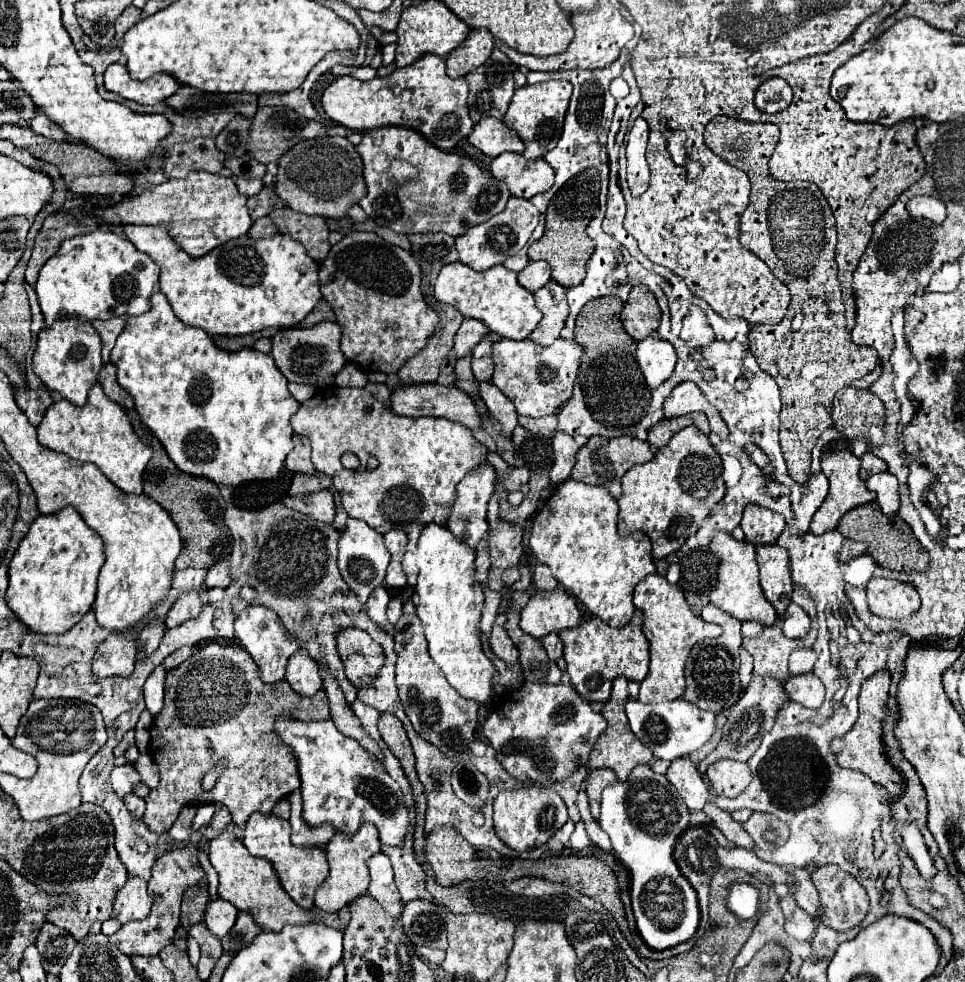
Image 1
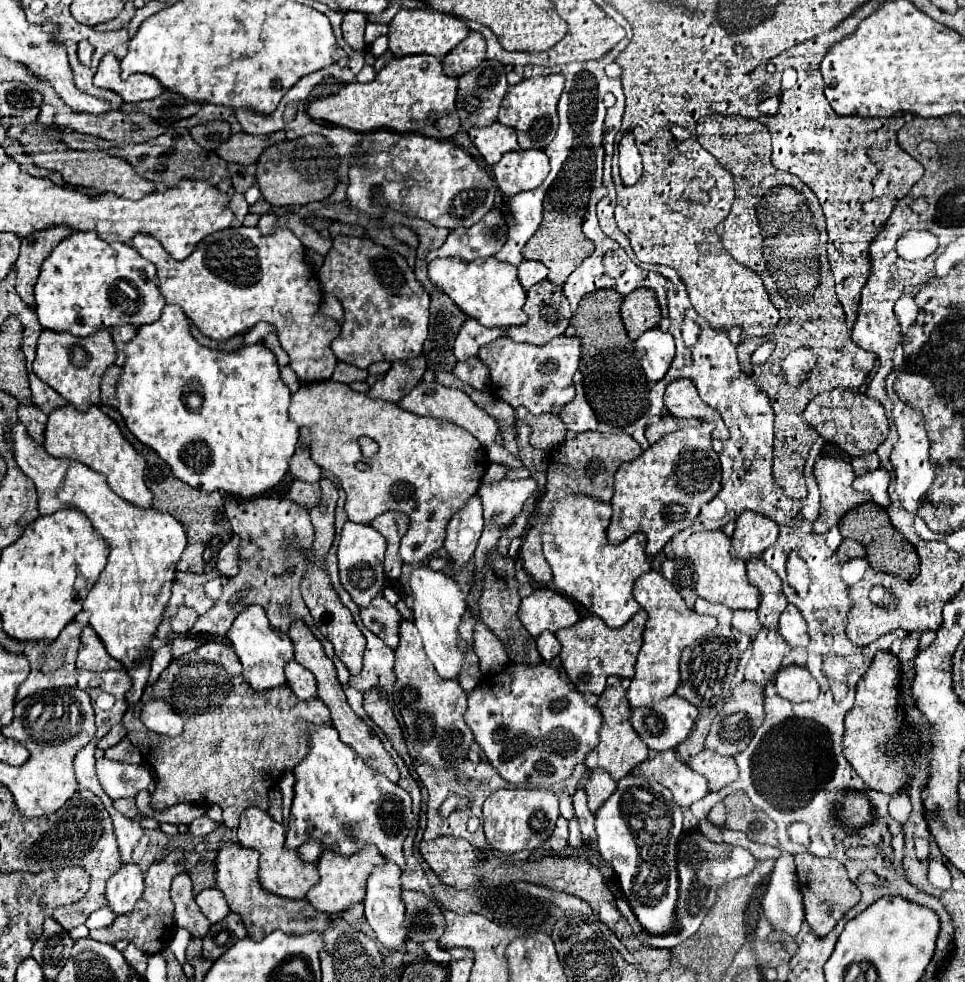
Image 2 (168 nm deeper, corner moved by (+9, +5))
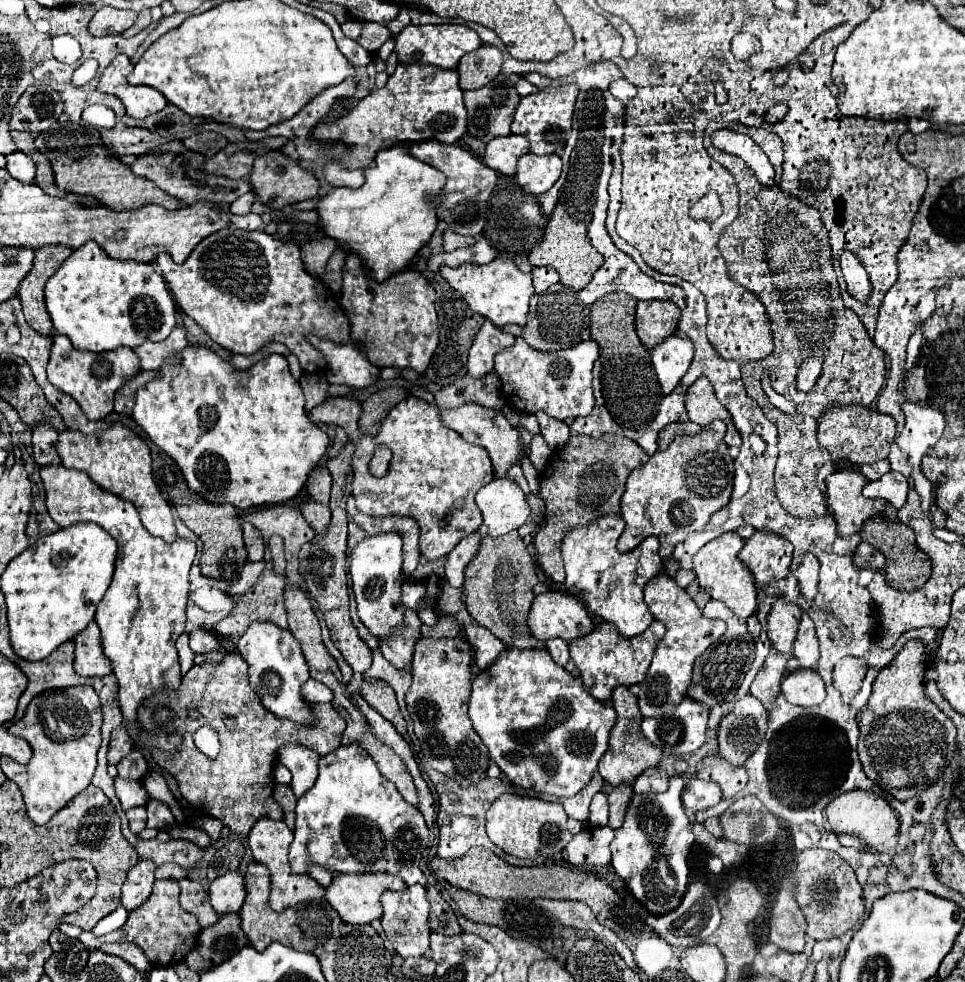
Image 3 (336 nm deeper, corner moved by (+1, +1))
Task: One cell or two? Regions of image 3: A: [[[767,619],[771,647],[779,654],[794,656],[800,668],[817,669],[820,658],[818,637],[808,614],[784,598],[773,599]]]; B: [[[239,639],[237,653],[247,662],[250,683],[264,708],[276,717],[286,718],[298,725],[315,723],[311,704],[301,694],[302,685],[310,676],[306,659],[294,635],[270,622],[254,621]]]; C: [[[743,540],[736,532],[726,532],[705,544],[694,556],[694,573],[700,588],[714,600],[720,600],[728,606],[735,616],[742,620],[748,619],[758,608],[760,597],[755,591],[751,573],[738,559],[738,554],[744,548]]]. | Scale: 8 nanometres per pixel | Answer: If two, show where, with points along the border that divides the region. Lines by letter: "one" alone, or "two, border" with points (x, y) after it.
A: two, border (803, 613), (799, 618), (791, 654)
B: one
C: one

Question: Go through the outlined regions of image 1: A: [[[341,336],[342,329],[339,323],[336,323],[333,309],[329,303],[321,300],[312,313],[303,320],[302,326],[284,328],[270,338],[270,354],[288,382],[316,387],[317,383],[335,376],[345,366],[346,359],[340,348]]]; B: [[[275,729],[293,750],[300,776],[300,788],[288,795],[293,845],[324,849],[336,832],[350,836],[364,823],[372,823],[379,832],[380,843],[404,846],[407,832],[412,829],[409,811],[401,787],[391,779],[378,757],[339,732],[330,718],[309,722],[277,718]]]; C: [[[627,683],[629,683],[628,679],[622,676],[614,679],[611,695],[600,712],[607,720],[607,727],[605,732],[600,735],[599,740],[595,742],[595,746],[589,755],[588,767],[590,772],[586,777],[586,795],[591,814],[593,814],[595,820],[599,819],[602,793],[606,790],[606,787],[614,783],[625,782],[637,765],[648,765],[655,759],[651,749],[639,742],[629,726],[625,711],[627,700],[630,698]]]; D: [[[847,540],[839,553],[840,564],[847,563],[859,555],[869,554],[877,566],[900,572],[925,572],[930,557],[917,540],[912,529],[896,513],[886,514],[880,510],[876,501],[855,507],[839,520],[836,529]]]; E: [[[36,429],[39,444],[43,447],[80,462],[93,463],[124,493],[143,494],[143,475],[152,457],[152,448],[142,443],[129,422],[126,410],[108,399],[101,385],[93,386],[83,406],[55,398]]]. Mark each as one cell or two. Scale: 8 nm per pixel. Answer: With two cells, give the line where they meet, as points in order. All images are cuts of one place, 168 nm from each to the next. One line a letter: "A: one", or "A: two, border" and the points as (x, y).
A: two, border (335, 321), (325, 319), (313, 326), (301, 326)
B: two, border (299, 789), (301, 796), (300, 816), (312, 827), (330, 824), (336, 831)
C: two, border (590, 770), (599, 767), (610, 768), (615, 773), (618, 781)
D: two, border (847, 540), (863, 541), (866, 544), (868, 553)
E: one

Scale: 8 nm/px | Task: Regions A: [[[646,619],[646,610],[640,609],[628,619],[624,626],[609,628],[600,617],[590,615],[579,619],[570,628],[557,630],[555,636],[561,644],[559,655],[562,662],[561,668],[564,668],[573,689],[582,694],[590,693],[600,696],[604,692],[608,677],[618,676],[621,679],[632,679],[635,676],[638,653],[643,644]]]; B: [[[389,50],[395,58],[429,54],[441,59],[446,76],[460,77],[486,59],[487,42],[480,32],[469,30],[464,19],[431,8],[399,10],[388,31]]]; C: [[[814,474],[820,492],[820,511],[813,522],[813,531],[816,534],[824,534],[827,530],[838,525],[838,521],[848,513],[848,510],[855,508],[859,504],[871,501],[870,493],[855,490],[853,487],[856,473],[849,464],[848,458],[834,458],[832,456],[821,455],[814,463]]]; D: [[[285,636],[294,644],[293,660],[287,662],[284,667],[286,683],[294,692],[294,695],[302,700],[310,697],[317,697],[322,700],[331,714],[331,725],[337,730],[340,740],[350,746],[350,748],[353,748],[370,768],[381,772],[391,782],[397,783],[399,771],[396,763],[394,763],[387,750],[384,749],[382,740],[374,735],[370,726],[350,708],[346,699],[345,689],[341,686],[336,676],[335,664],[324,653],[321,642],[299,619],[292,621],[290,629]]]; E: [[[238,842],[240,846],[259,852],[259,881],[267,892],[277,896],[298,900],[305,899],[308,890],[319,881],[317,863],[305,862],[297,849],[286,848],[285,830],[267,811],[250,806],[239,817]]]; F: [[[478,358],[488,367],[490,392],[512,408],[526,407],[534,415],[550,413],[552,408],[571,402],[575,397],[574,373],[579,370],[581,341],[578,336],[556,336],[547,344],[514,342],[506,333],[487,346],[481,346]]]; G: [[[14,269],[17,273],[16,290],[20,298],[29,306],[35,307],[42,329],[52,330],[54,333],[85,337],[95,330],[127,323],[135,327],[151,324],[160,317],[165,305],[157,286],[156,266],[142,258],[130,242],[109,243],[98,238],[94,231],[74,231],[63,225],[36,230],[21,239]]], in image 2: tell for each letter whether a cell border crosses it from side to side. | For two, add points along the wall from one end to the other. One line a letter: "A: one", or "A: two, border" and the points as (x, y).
A: one
B: two, border (469, 30), (458, 43), (440, 58)
C: one
D: two, border (293, 659), (296, 659), (305, 667), (315, 679), (317, 696)
E: one
F: one
G: two, border (74, 231), (62, 239), (40, 263), (38, 275), (33, 286), (35, 306)

